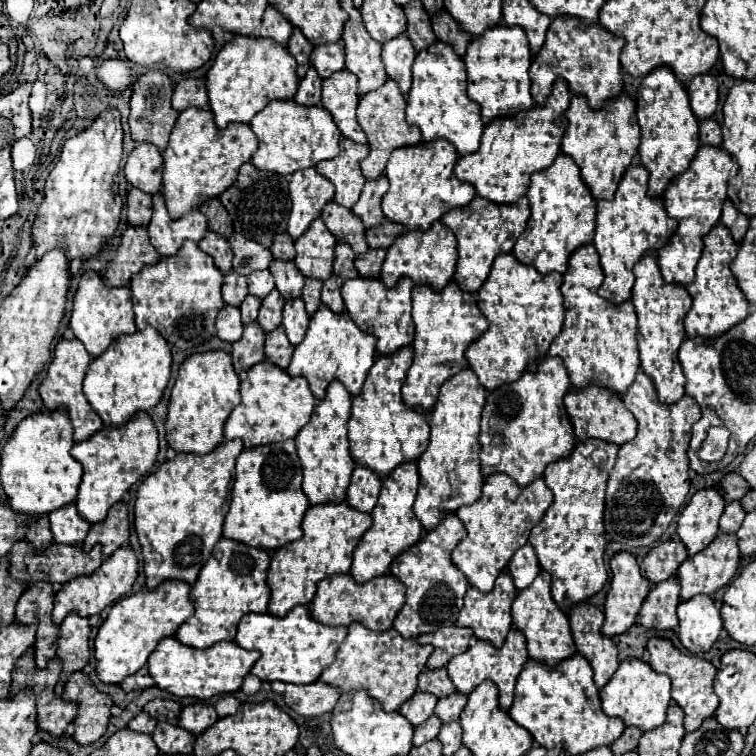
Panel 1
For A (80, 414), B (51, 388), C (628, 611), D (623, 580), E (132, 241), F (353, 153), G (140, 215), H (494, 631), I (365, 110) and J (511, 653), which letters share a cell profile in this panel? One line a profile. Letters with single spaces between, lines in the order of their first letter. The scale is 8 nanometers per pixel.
A B
C D
E
F
G
H
I
J

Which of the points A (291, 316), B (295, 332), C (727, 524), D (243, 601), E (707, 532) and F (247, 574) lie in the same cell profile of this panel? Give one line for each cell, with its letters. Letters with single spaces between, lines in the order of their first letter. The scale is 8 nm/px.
A B
C
D F
E

